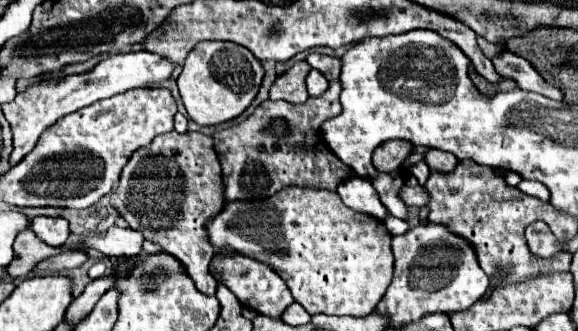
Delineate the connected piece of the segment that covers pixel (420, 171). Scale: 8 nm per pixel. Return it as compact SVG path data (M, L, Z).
M417 162L417 164L411 164L409 166L409 172L417 178L419 184L423 184L427 178L429 178L429 166L425 162Z

